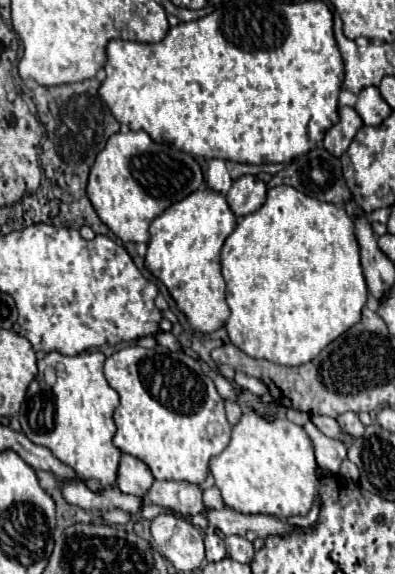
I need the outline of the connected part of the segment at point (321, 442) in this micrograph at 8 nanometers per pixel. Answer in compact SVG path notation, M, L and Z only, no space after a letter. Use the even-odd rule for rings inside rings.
M308 422L304 426L304 430L314 444L318 466L336 474L340 468L340 462L346 458L346 444L342 440L334 440L334 438L324 436L322 432L318 432L318 428L312 422Z

